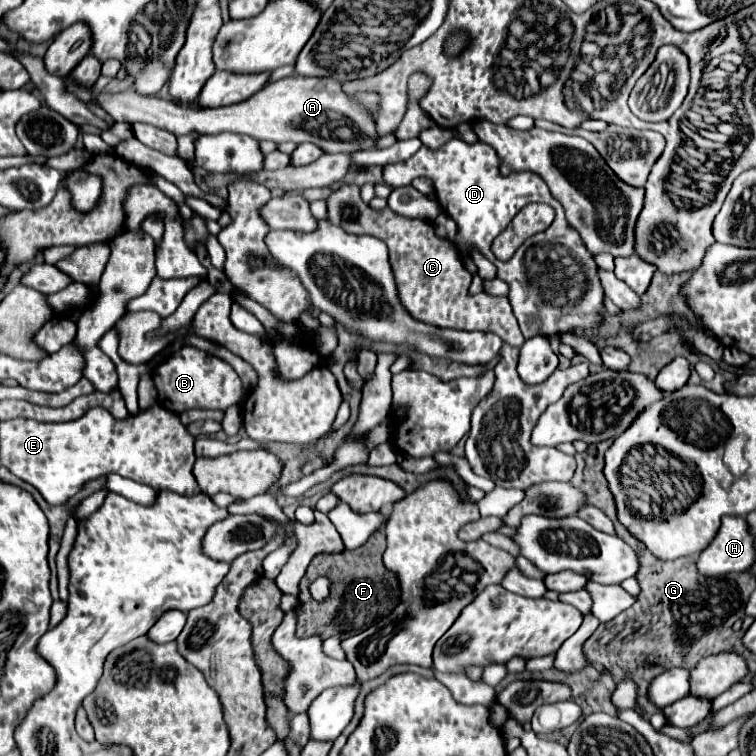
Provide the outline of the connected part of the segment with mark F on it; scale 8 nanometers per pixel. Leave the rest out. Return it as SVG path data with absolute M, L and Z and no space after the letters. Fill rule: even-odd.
M377 530L373 538L369 538L357 550L343 550L337 554L317 554L305 576L299 582L299 606L297 606L297 636L337 636L341 640L355 636L387 614L391 614L401 600L401 588L397 576L387 570L381 562L381 554L385 552L385 532ZM317 576L331 578L331 594L327 600L317 602L309 594L309 584Z

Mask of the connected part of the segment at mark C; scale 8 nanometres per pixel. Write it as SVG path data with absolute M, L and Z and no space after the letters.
M343 184L333 190L325 202L329 222L341 226L349 234L369 234L387 244L397 282L397 298L401 298L401 306L405 306L413 318L441 328L493 332L511 346L521 346L521 342L525 342L507 298L497 298L485 291L469 294L469 272L463 266L457 246L447 238L437 238L431 222L407 218L389 208L373 210L361 200L359 186L355 184Z

